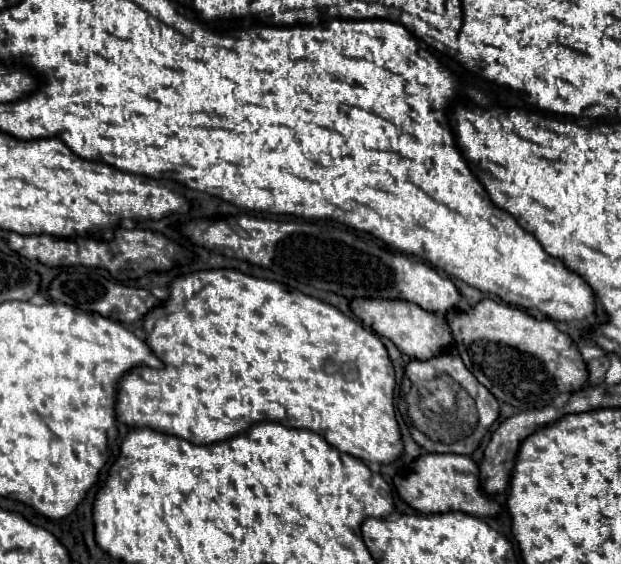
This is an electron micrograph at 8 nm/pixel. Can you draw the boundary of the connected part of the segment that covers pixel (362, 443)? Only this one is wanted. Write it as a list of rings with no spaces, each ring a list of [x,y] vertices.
[[[214,269],[214,271],[196,271],[186,277],[174,279],[170,287],[170,299],[150,311],[144,317],[144,331],[150,335],[150,347],[152,351],[166,363],[164,369],[150,369],[150,367],[138,367],[132,373],[124,375],[120,381],[120,391],[118,391],[118,403],[116,403],[116,413],[118,419],[130,427],[148,427],[152,431],[176,435],[180,439],[186,439],[194,445],[210,445],[218,441],[232,439],[240,433],[244,433],[250,425],[260,423],[260,421],[274,421],[290,429],[308,429],[324,437],[334,449],[348,453],[356,459],[370,461],[370,463],[380,463],[388,465],[396,459],[402,457],[404,453],[404,441],[402,433],[394,415],[394,389],[396,389],[396,375],[394,375],[394,365],[388,357],[388,351],[380,337],[376,337],[372,331],[368,331],[362,323],[356,319],[344,315],[338,311],[334,305],[324,303],[316,297],[304,295],[296,289],[290,289],[278,281],[268,281],[268,279],[256,279],[250,275],[244,275],[240,271],[230,271],[230,269]]]

